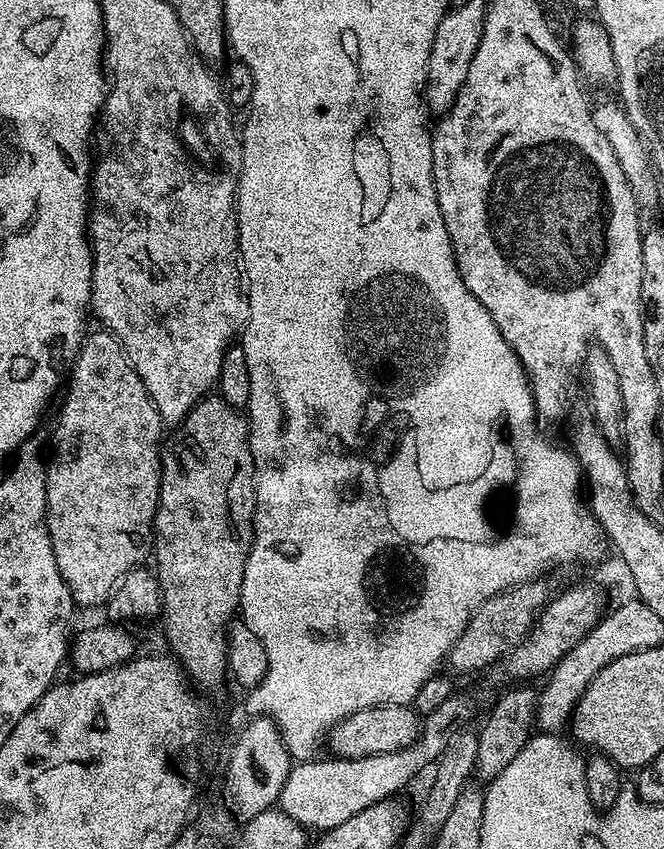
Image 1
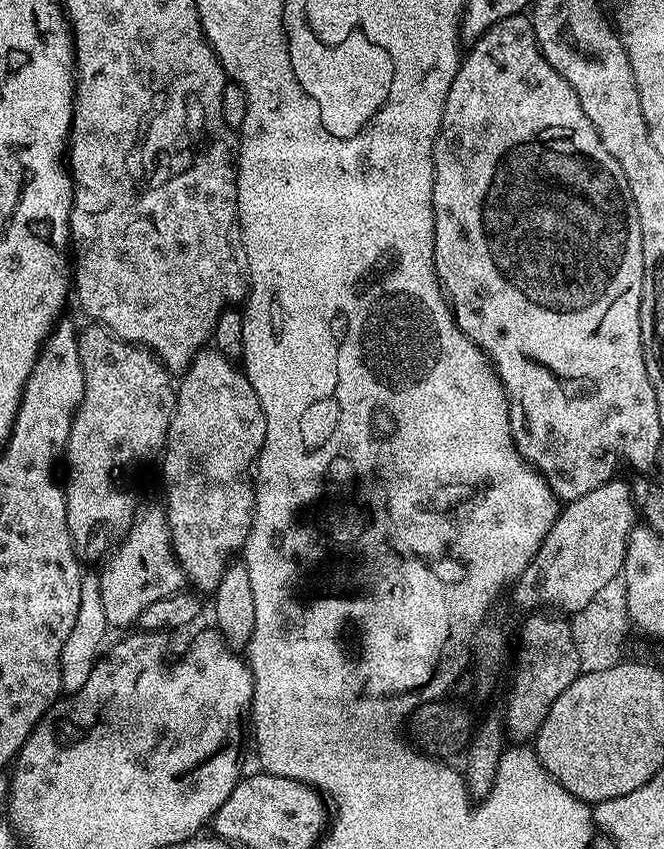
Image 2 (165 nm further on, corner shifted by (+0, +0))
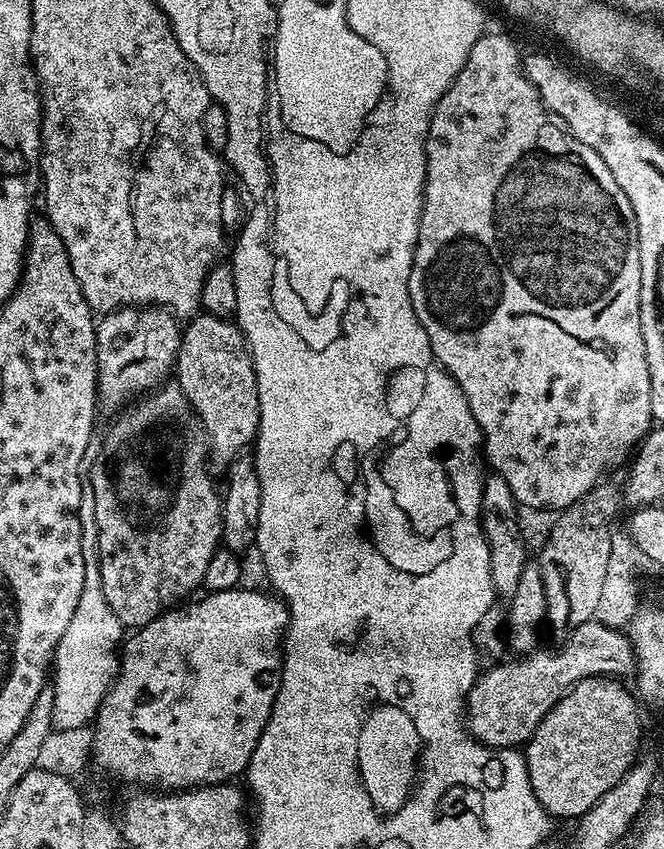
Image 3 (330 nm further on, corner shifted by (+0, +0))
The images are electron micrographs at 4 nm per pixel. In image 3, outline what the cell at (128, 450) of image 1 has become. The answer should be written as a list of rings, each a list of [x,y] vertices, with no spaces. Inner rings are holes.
[[[121,306],[115,312],[103,313],[96,320],[96,402],[99,411],[119,413],[137,394],[147,394],[161,387],[173,375],[181,335],[177,317],[167,308]]]

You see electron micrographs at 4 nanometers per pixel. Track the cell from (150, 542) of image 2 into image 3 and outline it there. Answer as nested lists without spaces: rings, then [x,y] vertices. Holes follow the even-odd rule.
[[[168,382],[141,395],[113,420],[116,421],[109,426],[100,444],[90,477],[94,490],[94,518],[98,526],[96,549],[100,551],[102,594],[106,594],[110,610],[118,614],[118,622],[125,629],[135,630],[145,628],[154,618],[191,597],[191,592],[203,585],[212,556],[222,544],[222,496],[218,484],[216,488],[208,473],[210,453],[201,425],[179,383]]]

